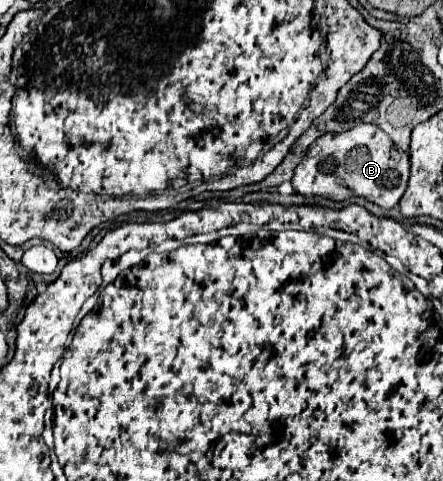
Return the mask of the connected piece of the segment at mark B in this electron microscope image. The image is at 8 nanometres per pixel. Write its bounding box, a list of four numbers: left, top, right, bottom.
[292,123,410,209]

